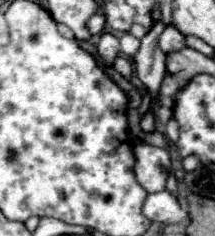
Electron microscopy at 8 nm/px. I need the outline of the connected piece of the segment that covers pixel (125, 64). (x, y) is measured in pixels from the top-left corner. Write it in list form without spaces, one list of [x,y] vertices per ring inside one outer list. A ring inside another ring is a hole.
[[[119,55],[115,61],[113,61],[113,65],[111,65],[117,73],[121,73],[123,77],[131,77],[131,73],[133,73],[133,65],[131,65],[131,61],[125,57],[125,55]]]

